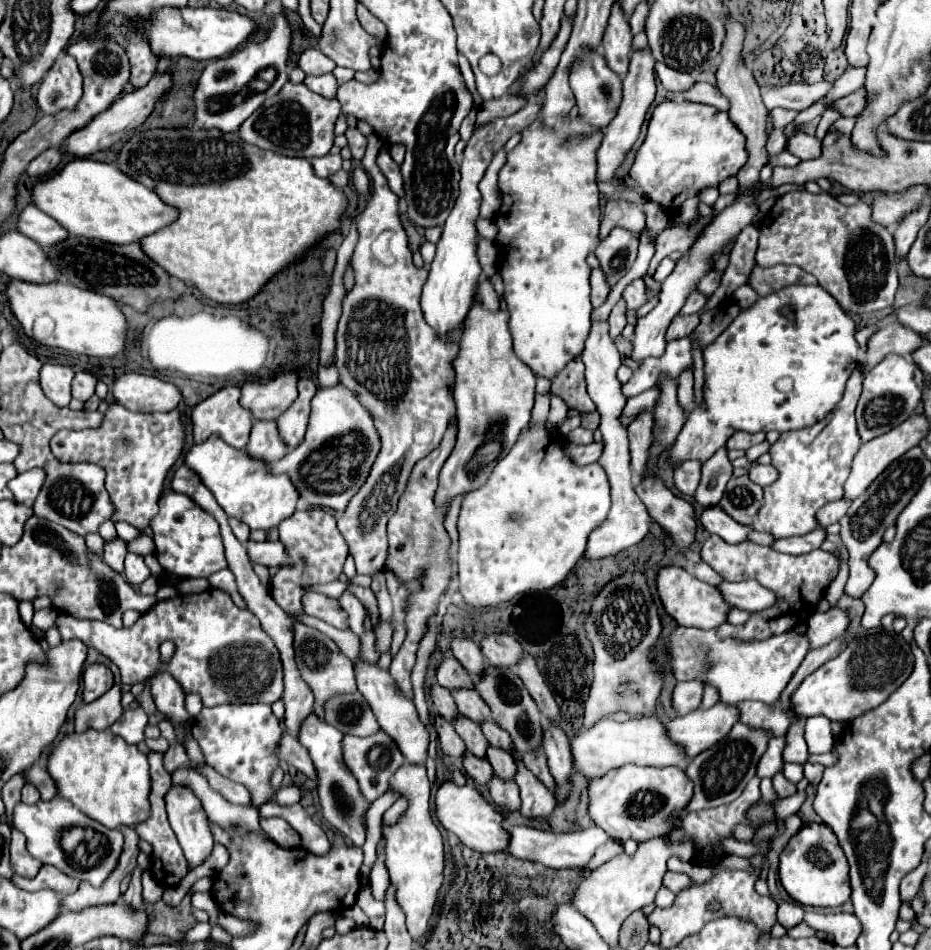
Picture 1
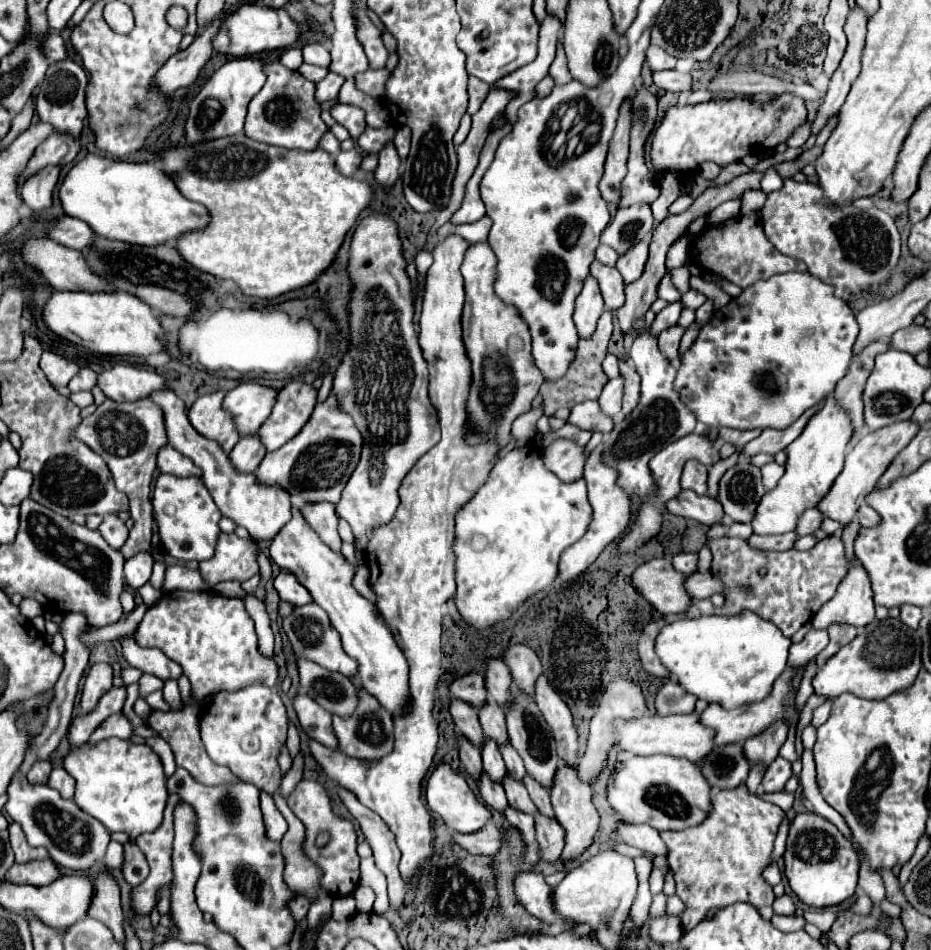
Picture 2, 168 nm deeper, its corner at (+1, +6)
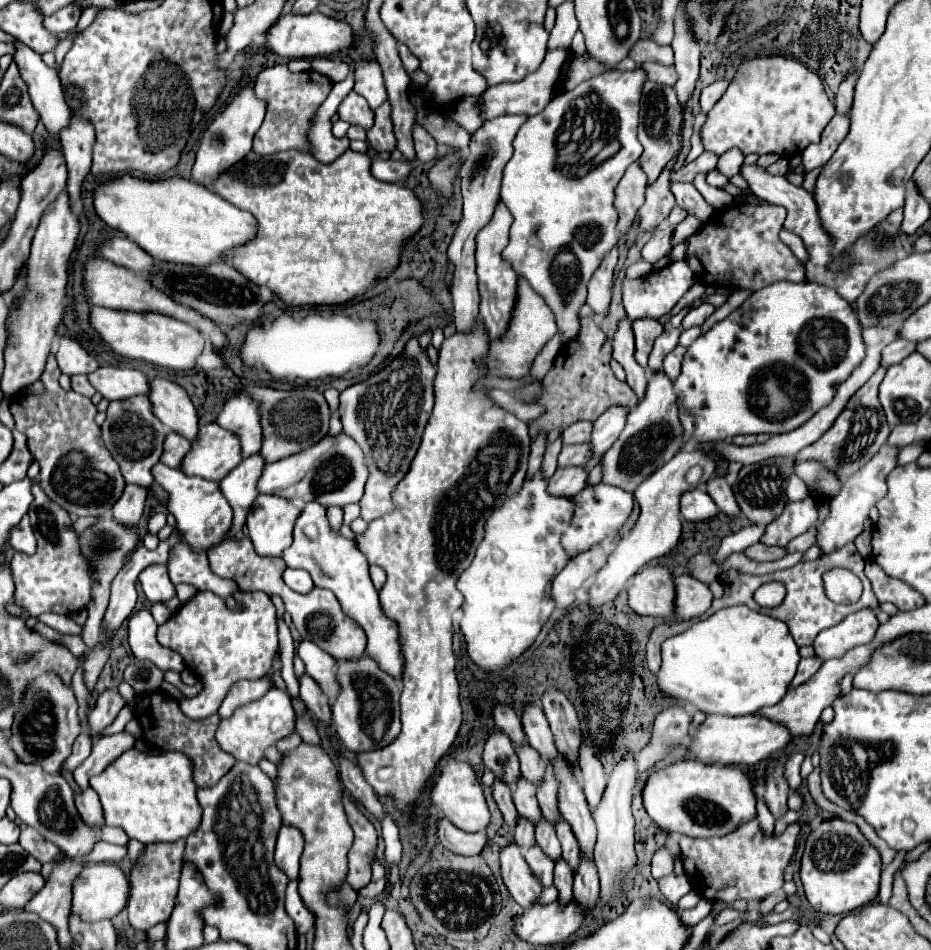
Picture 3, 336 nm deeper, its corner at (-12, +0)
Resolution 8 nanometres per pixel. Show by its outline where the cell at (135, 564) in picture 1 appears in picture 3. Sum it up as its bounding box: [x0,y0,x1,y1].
[139,564,175,602]

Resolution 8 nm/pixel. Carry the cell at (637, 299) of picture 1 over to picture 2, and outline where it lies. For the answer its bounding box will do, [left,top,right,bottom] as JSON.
[616,240,648,282]

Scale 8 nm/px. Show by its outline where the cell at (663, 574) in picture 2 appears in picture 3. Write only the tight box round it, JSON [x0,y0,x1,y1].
[629,566,675,618]

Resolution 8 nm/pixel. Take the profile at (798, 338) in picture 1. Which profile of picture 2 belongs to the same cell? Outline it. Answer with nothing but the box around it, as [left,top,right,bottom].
[674,272,858,430]

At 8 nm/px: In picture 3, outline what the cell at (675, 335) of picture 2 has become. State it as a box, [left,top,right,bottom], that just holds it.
[663,346,687,380]

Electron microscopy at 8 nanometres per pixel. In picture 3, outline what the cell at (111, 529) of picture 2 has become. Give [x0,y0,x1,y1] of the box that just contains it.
[113,484,147,528]

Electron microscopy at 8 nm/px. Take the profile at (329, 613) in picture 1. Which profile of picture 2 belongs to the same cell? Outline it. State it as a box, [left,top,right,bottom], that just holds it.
[274,572,312,606]

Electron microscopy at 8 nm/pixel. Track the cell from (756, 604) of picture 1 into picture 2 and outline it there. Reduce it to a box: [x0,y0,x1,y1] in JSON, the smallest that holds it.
[684,572,722,600]

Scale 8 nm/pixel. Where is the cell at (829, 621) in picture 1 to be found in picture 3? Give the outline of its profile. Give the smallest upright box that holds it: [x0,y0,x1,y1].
[789,656,823,688]

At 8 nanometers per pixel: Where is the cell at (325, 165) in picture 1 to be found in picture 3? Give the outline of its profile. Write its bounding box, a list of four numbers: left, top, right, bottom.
[371,158,411,182]

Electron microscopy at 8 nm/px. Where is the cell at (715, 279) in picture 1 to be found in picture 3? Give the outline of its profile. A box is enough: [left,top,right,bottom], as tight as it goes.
[683,304,715,328]

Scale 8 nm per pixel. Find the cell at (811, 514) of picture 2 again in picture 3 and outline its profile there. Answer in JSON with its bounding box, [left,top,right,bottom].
[787,528,817,552]

